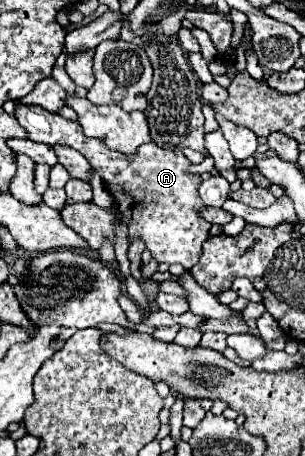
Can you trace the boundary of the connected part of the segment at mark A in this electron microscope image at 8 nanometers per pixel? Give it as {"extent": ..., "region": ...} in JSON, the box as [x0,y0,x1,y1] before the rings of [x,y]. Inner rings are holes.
{"extent":[16,106,210,270],"region":[[[16,106],[16,120],[28,130],[28,138],[34,142],[44,144],[64,144],[70,146],[90,162],[90,166],[102,176],[104,188],[114,198],[110,208],[100,208],[94,202],[82,204],[68,204],[64,206],[62,220],[74,232],[78,232],[94,250],[100,250],[104,240],[116,242],[116,228],[118,224],[126,224],[128,228],[128,242],[142,240],[146,250],[150,250],[156,262],[166,264],[182,264],[190,270],[200,254],[202,244],[208,240],[210,222],[202,220],[198,210],[204,210],[204,202],[200,200],[198,186],[202,182],[200,174],[188,172],[190,162],[180,150],[166,150],[154,142],[142,144],[136,154],[124,156],[116,150],[110,150],[98,138],[86,138],[82,128],[74,120],[66,120],[60,114],[52,114],[40,106]]]}

